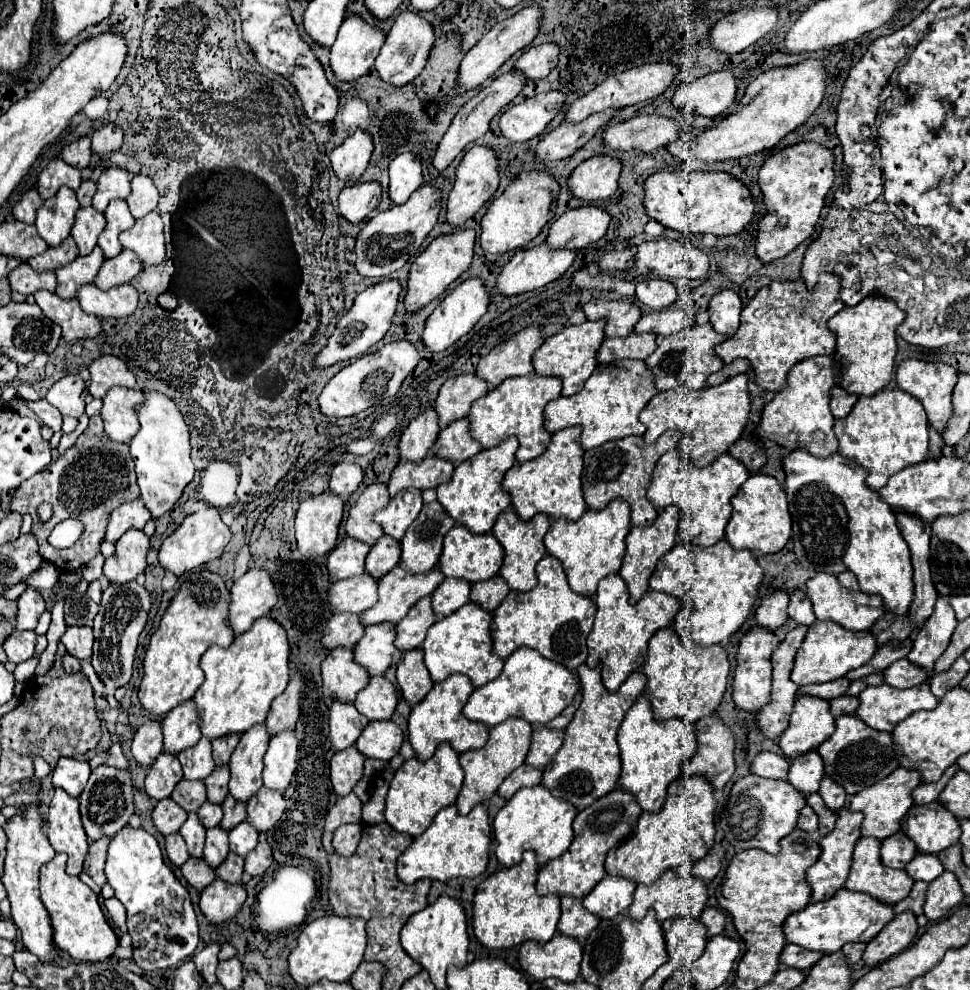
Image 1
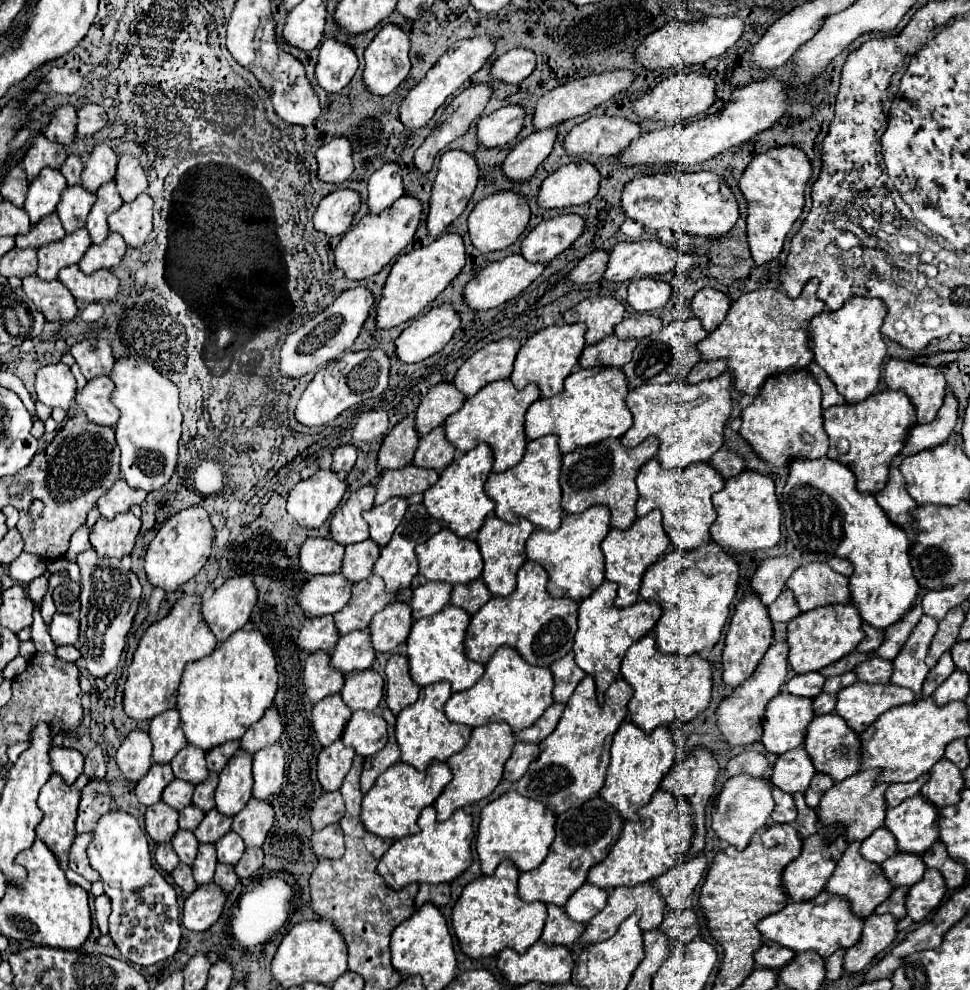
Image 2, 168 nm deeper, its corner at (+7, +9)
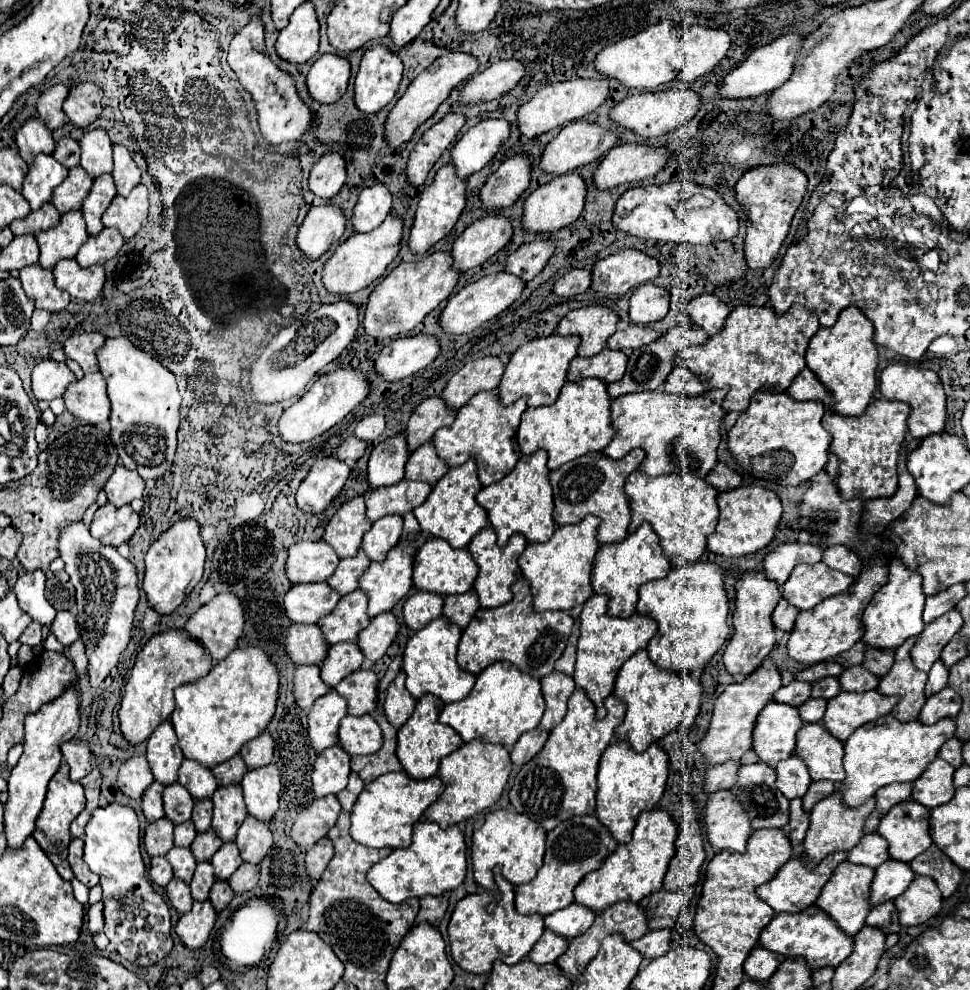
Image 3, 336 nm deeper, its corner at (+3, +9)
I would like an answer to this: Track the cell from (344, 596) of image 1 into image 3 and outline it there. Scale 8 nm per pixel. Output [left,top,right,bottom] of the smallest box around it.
[284,583,342,623]

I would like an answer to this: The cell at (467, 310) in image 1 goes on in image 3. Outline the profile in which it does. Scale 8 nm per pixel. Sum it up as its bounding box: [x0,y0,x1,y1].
[376,335,440,381]

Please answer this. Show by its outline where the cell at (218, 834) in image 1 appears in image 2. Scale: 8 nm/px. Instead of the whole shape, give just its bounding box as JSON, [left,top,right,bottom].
[192,845,216,885]

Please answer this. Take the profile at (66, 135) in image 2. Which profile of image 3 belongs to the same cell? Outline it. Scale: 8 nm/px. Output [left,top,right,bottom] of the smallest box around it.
[38,85,70,131]

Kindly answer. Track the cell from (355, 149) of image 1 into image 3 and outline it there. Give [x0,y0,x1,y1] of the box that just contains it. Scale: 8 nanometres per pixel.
[308,151,346,199]

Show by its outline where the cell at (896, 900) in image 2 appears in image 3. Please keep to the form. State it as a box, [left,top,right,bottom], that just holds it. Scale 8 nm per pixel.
[866,901,900,933]

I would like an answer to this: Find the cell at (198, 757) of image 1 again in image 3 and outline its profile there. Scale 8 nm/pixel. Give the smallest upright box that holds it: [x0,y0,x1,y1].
[178,759,218,799]

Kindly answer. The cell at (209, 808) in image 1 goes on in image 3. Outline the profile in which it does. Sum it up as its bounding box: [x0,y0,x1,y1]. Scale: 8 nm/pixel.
[174,821,196,847]

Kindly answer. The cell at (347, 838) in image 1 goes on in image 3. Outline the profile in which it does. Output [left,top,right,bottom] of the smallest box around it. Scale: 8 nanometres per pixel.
[306,837,334,881]

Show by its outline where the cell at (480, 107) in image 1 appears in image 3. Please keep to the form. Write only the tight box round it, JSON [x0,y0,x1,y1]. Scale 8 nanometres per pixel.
[408,113,466,185]

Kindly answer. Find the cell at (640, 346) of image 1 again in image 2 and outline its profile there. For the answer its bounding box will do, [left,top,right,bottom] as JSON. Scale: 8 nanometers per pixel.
[578,335,638,369]

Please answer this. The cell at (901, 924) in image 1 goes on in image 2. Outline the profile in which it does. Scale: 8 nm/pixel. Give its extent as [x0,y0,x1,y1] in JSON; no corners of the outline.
[844,915,896,973]

